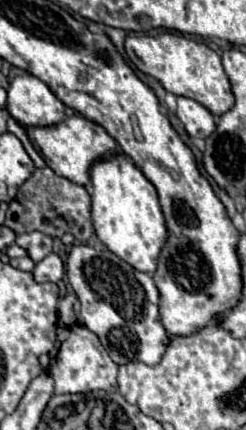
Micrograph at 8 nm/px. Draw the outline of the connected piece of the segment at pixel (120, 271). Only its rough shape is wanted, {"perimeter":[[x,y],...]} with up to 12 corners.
{"perimeter":[[74,244],[80,320],[116,364],[156,366],[170,342],[150,274]]}

